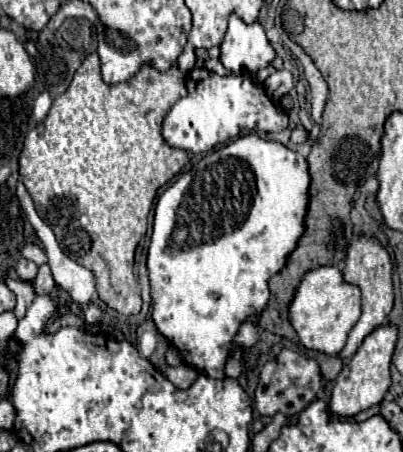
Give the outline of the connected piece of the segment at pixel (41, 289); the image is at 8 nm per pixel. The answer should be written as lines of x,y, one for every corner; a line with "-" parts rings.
41,264
41,266
39,266
39,274
37,274
33,286
35,286
35,292
37,292
37,294
49,294
49,292
55,288
55,282
53,282
49,264

